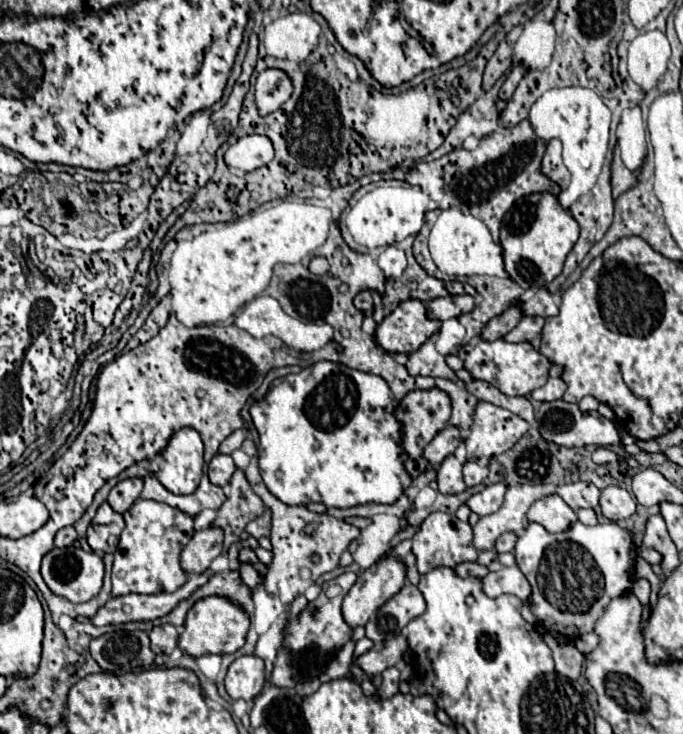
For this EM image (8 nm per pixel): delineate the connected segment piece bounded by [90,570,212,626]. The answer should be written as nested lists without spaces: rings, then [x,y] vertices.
[[[206,570],[198,578],[190,578],[180,590],[168,594],[126,594],[126,596],[112,596],[90,620],[94,626],[108,626],[108,624],[122,624],[132,620],[154,620],[168,614],[180,600],[188,598],[198,586],[202,586],[210,578],[212,570]]]

